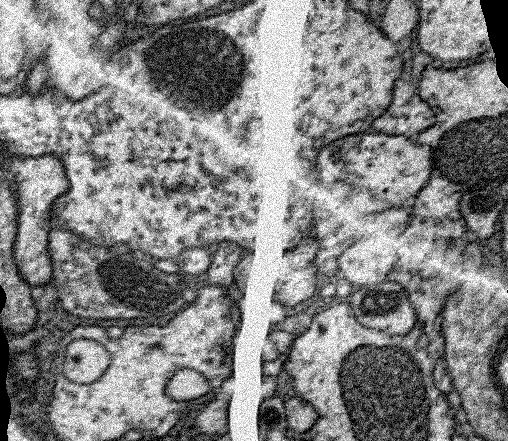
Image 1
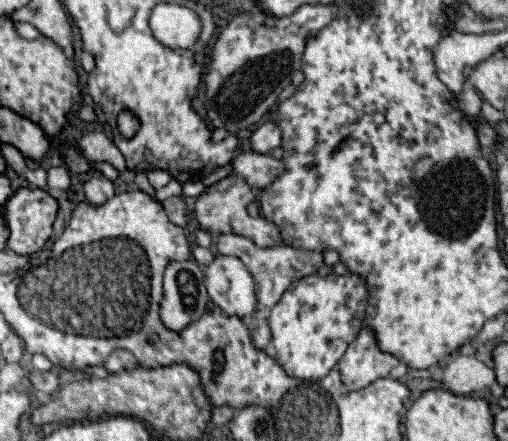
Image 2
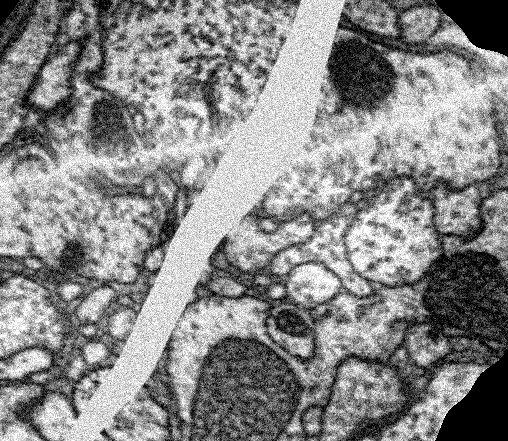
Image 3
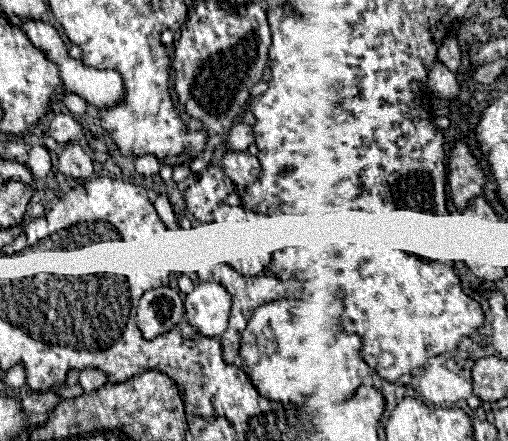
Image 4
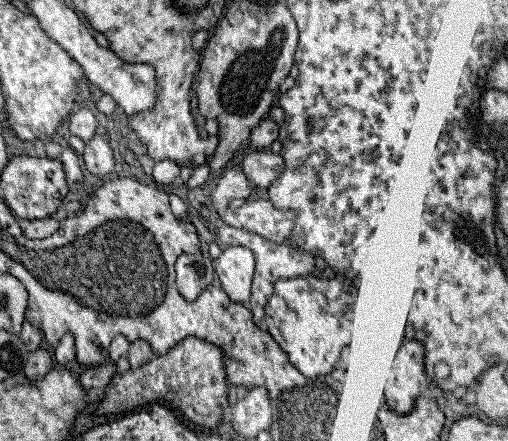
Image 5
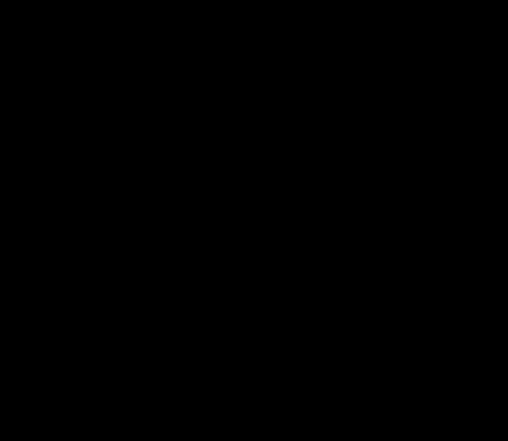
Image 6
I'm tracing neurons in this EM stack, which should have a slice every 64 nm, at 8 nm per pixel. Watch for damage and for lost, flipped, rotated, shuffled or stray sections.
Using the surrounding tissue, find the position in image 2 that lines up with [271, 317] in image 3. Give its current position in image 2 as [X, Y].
[177, 264]

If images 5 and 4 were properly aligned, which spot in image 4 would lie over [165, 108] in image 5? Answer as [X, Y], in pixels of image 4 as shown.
[140, 108]

